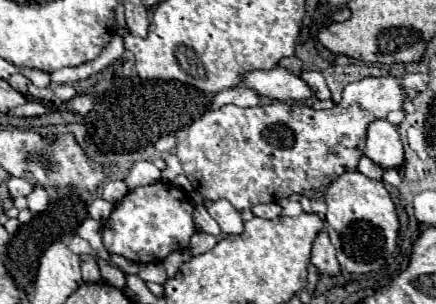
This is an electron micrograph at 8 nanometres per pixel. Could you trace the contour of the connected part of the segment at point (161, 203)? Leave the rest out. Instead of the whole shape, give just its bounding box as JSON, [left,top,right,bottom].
[102,182,196,264]

